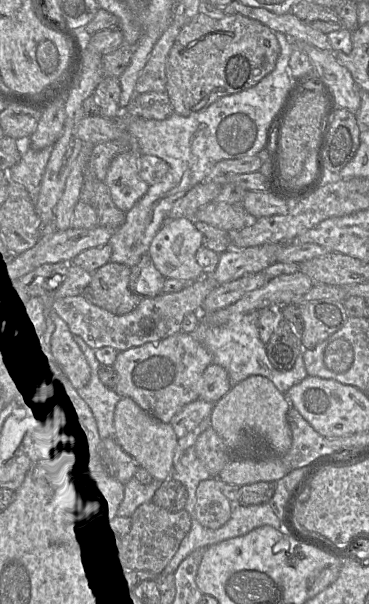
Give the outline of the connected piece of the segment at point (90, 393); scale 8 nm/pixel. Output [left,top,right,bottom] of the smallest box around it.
[73,336,121,440]

